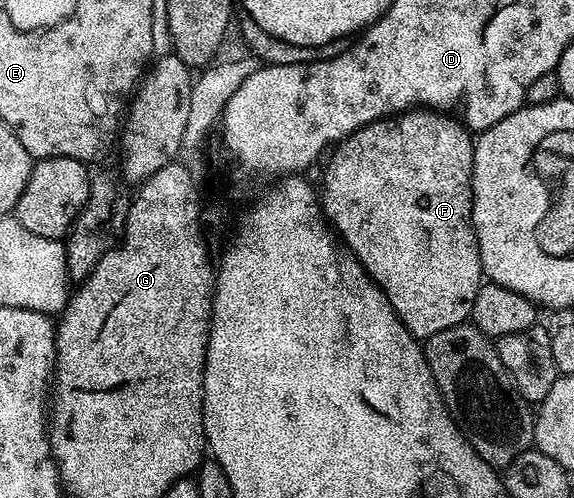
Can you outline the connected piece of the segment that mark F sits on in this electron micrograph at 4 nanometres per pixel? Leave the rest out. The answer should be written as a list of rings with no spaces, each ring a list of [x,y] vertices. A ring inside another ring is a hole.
[[[409,110],[401,112],[399,116],[389,116],[386,120],[379,120],[373,124],[368,124],[362,130],[358,130],[354,134],[350,134],[335,145],[334,151],[331,153],[332,161],[328,164],[328,173],[324,176],[324,192],[322,188],[322,207],[324,215],[328,217],[328,223],[338,233],[339,239],[344,247],[348,248],[358,258],[358,262],[370,274],[370,278],[384,289],[384,293],[388,295],[390,306],[394,306],[394,310],[398,314],[398,318],[405,326],[411,330],[412,335],[417,338],[427,338],[438,334],[438,330],[446,330],[455,324],[465,323],[472,315],[472,307],[474,306],[474,298],[478,294],[484,276],[484,267],[480,264],[480,251],[478,250],[478,242],[476,241],[476,233],[472,231],[472,149],[474,147],[473,137],[470,135],[469,129],[465,128],[459,119],[455,120],[455,115],[445,114],[435,110]]]

